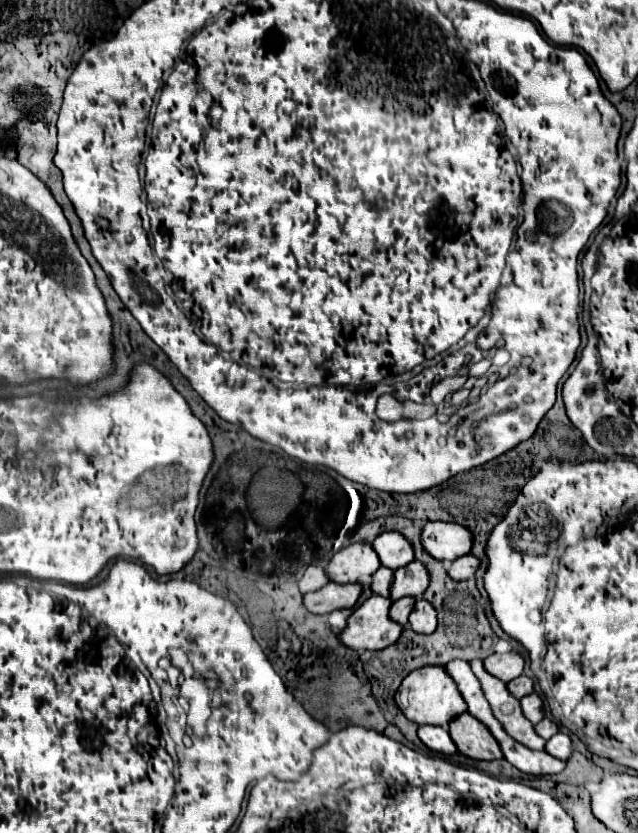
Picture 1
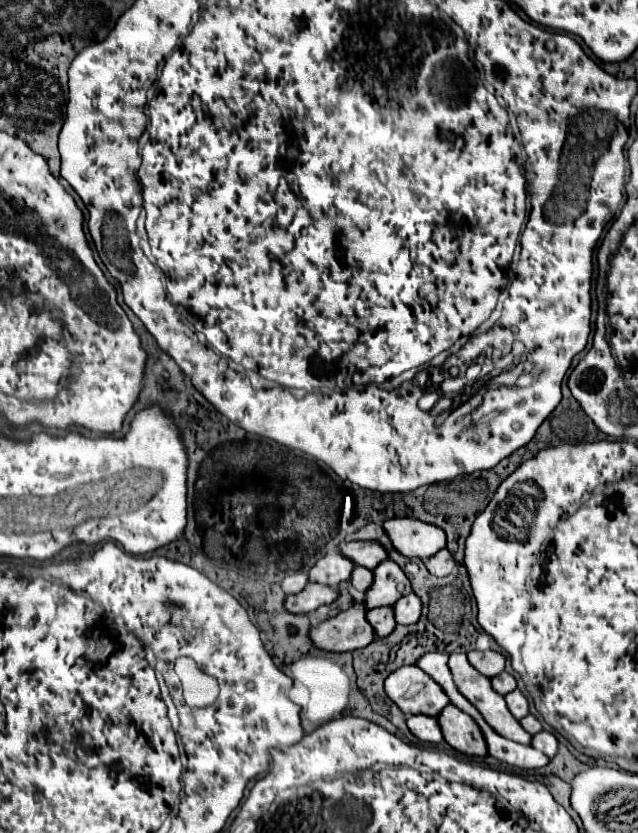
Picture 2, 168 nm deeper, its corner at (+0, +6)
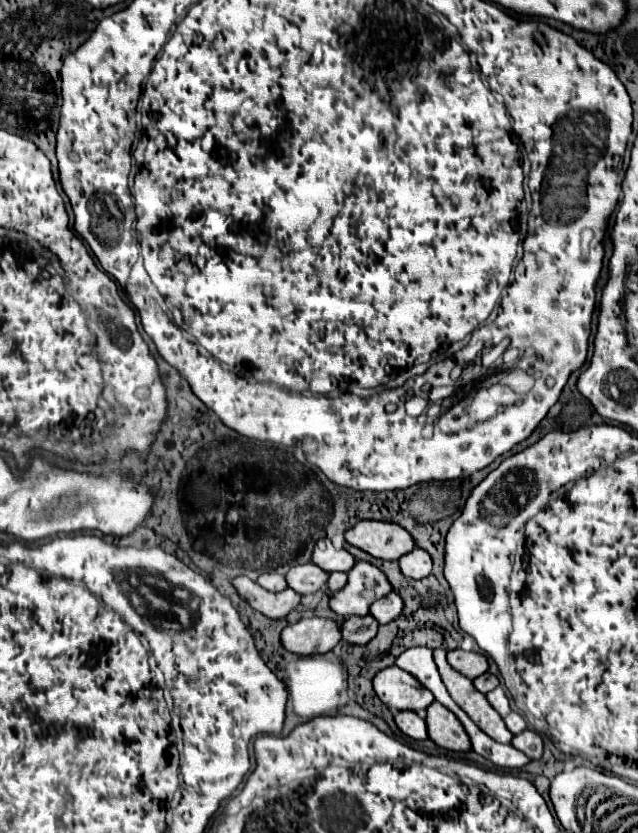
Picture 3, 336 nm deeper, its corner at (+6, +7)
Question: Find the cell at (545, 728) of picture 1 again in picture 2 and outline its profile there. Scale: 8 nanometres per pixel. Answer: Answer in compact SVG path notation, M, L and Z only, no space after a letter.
M527 715L527 717L523 717L519 723L521 723L521 727L523 727L527 733L531 733L531 735L543 731L543 725L541 725L541 721L539 721L535 715Z

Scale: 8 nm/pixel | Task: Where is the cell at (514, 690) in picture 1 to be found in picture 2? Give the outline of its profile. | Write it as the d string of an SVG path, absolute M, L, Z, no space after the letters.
M503 671L501 675L497 675L497 677L493 677L491 683L493 683L493 689L495 689L497 693L501 693L501 695L507 695L507 693L511 693L511 691L517 689L515 677L509 675L509 673L505 673L505 671Z

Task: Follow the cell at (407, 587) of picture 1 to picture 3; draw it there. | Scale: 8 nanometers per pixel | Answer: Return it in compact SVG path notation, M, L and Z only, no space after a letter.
M355 562L347 578L347 586L329 600L329 608L339 616L365 616L375 598L391 592L385 574L369 562Z

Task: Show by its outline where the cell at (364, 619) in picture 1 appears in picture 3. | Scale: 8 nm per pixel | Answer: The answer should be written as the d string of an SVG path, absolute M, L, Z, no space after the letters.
M305 618L285 626L281 632L281 646L297 656L327 654L339 642L339 626L323 618Z

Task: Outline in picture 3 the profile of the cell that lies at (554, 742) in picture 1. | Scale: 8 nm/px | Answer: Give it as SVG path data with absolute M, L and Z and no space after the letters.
M523 730L515 734L511 740L511 746L521 750L531 760L539 760L543 754L543 740L539 734L535 734L535 730Z

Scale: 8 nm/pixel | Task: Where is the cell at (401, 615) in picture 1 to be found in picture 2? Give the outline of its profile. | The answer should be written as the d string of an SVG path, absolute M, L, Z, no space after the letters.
M377 607L377 609L369 609L369 623L373 623L373 629L377 631L377 637L385 637L395 629L395 613L393 607Z

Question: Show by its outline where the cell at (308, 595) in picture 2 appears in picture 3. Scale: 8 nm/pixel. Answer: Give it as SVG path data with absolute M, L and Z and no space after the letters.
M245 576L231 578L231 584L253 610L261 612L267 618L285 618L293 608L299 606L301 600L301 596L295 594L295 590L291 588L285 588L283 592L267 592L257 582Z

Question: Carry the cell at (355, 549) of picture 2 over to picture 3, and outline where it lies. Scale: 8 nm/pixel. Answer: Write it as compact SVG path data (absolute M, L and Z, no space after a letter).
M323 538L315 544L311 562L325 572L347 572L355 564L355 558L347 550L337 550L329 538Z

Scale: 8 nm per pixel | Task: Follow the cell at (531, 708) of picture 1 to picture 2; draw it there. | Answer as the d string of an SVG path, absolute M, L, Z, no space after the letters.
M519 689L511 691L509 695L505 695L505 701L507 701L509 711L511 711L517 719L523 719L525 715L529 715L529 701L527 701L527 697L525 697Z

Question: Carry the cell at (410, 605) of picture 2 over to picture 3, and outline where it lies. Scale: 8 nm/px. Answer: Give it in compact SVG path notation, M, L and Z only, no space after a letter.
M389 592L387 596L375 600L371 606L369 606L369 612L371 616L379 622L379 624L389 624L393 618L397 618L403 610L403 602L401 598L395 594L395 592Z

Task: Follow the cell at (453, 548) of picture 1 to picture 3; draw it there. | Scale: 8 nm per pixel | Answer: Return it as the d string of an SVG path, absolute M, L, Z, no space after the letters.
M361 520L343 534L345 542L381 560L399 560L401 554L415 548L407 530L393 522Z

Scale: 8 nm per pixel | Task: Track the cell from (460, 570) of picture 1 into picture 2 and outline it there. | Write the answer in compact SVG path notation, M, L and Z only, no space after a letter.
M449 549L437 551L437 555L433 555L431 559L427 559L425 565L427 565L427 569L429 569L435 577L445 577L445 575L449 575L449 573L457 567L457 563L455 563L455 559L453 559L453 553L451 553Z

